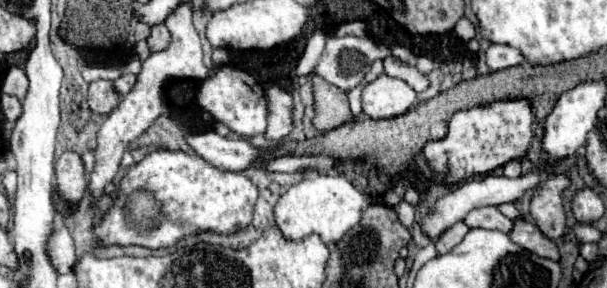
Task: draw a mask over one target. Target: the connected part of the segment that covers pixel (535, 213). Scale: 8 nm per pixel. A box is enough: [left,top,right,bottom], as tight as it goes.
[530,173,572,241]

